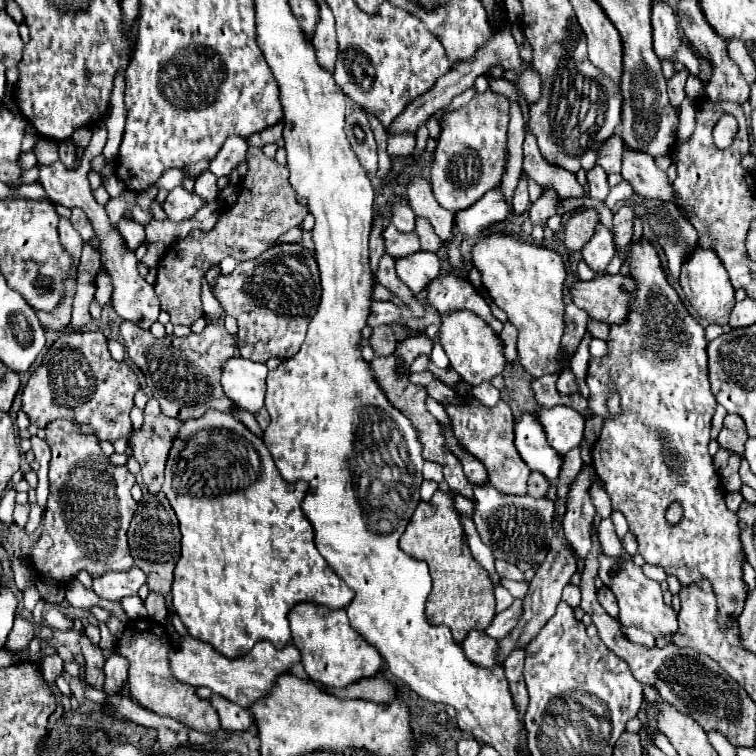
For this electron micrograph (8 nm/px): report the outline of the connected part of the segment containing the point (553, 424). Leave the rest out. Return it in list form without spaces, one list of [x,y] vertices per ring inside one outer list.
[[[556,405],[550,409],[542,409],[538,415],[542,423],[548,443],[560,453],[566,455],[570,449],[578,447],[584,431],[584,417],[566,405]]]

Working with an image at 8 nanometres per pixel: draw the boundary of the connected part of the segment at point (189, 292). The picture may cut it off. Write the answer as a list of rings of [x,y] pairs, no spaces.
[[[260,147],[248,151],[248,173],[238,185],[238,201],[222,209],[212,231],[190,231],[182,241],[168,247],[158,263],[158,277],[154,283],[156,295],[164,311],[170,313],[172,325],[192,325],[204,315],[202,311],[202,279],[206,271],[228,255],[238,255],[238,261],[248,261],[262,255],[276,239],[292,227],[298,227],[308,215],[308,207],[300,205],[288,181],[288,167],[268,159]]]

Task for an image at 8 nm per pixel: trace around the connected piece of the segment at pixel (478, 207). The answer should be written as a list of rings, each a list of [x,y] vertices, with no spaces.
[[[490,189],[474,205],[456,213],[456,227],[462,235],[478,239],[490,225],[500,223],[508,217],[508,205],[500,189]]]

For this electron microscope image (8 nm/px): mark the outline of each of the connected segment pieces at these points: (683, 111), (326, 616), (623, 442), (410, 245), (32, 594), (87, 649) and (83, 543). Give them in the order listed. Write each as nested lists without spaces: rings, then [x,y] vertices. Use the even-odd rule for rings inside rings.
[[[686,97],[680,105],[680,127],[678,127],[678,143],[686,141],[694,131],[694,101]]]
[[[298,603],[288,613],[292,641],[302,653],[302,665],[310,679],[320,681],[326,687],[346,687],[364,677],[376,677],[384,663],[382,655],[356,633],[346,617],[344,609],[328,609],[316,603]]]
[[[650,241],[630,245],[628,253],[630,275],[636,279],[638,293],[634,309],[624,325],[612,325],[608,347],[610,353],[604,359],[590,359],[586,383],[590,387],[588,405],[600,415],[608,417],[608,395],[620,395],[622,413],[606,419],[602,433],[592,447],[592,465],[612,499],[612,507],[628,519],[630,531],[638,539],[638,553],[646,563],[664,567],[668,575],[676,575],[682,585],[698,581],[698,577],[710,579],[718,597],[720,617],[726,623],[728,617],[738,617],[746,599],[746,585],[742,581],[742,543],[738,533],[736,515],[726,509],[722,479],[718,477],[712,455],[708,453],[710,443],[710,421],[716,409],[714,393],[708,383],[706,369],[706,337],[700,323],[686,311],[678,293],[666,281],[656,249]],[[672,501],[680,501],[684,517],[678,525],[670,525],[664,513]]]
[[[388,225],[384,229],[384,241],[386,241],[386,253],[390,253],[392,257],[410,255],[420,249],[420,237],[416,231],[402,233],[394,229],[394,225]]]
[[[26,589],[24,591],[24,607],[26,607],[26,611],[32,613],[38,603],[46,603],[44,597],[40,595],[40,591],[38,589]]]
[[[86,637],[80,641],[84,655],[84,679],[92,687],[104,691],[104,655],[100,647],[94,647]]]
[[[50,421],[46,425],[46,443],[52,449],[50,459],[50,497],[42,517],[42,533],[30,549],[30,561],[36,571],[44,577],[50,577],[62,585],[72,583],[80,571],[88,571],[94,577],[110,571],[128,571],[134,567],[130,555],[126,531],[130,527],[132,515],[136,511],[136,501],[130,495],[132,485],[136,483],[128,467],[118,467],[108,461],[108,457],[98,447],[98,437],[90,433],[88,427],[74,425],[70,421]]]

